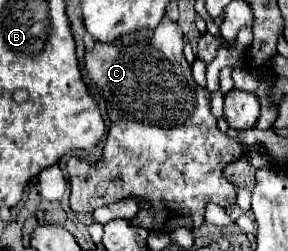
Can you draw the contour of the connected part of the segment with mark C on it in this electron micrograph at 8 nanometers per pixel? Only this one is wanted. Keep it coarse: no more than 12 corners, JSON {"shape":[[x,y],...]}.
{"shape":[[181,28],[85,54],[111,124],[67,162],[73,212],[135,194],[131,222],[199,228],[235,204]]}

